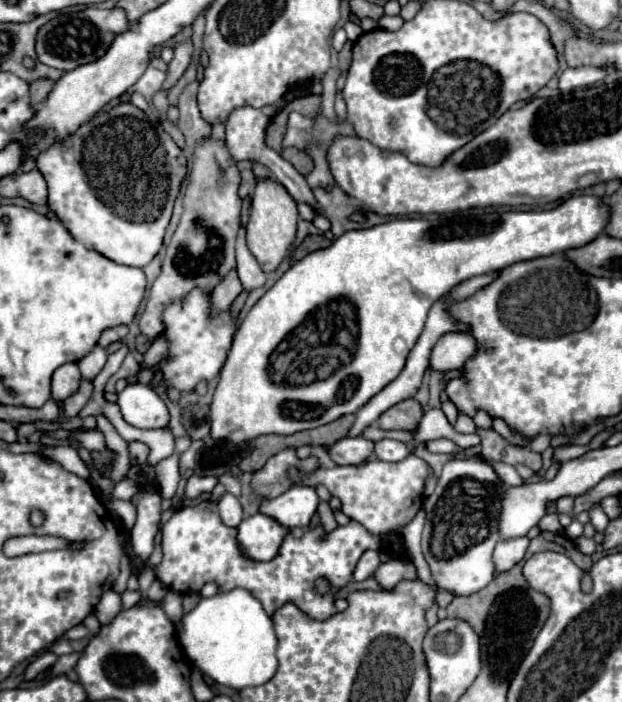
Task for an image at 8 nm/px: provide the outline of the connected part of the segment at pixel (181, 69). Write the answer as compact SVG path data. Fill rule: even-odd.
M184 40L184 42L174 46L174 58L172 58L170 66L168 66L168 76L166 76L166 82L162 86L164 92L168 92L170 86L174 86L176 80L186 72L186 68L192 62L192 52L194 52L192 40Z

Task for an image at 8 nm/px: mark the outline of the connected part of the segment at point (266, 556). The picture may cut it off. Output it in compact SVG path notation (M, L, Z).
M258 512L238 526L238 544L246 558L266 562L276 556L286 532L274 518Z

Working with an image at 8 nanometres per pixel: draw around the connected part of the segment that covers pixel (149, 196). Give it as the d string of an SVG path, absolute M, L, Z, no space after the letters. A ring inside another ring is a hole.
M122 102L84 122L68 138L54 142L36 156L36 168L48 184L48 208L58 216L64 228L84 248L94 250L116 264L144 268L152 262L162 246L174 200L182 180L188 174L186 158L168 134L160 134L158 120L150 122L148 114L130 102Z

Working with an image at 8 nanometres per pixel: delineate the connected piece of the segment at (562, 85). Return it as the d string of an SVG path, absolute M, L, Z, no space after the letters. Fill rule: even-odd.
M590 66L568 68L558 78L558 90L560 92L572 92L574 88L588 86L588 84L602 80L604 76L606 76L606 70L600 70L600 68L590 68Z

